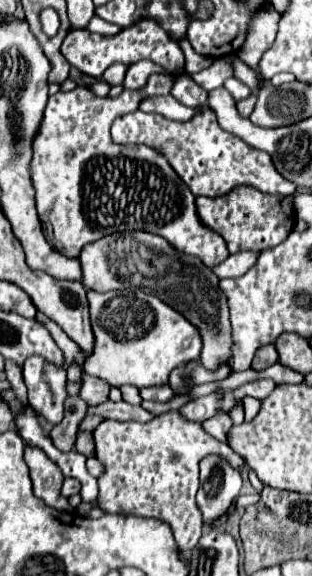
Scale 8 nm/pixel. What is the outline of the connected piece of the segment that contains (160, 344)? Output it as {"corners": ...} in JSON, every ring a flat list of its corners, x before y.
{"corners":[[87,290,87,300,95,332,95,350,85,360,87,374,117,388,123,384,147,388,167,384,171,370,199,358,199,330,157,296,131,290,113,290,105,294]]}

